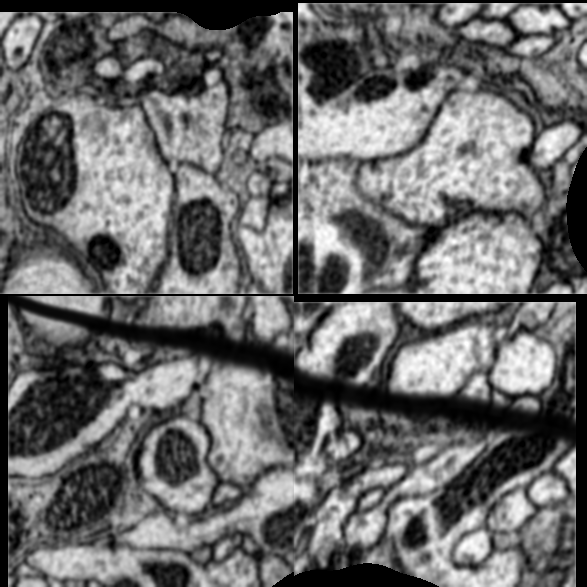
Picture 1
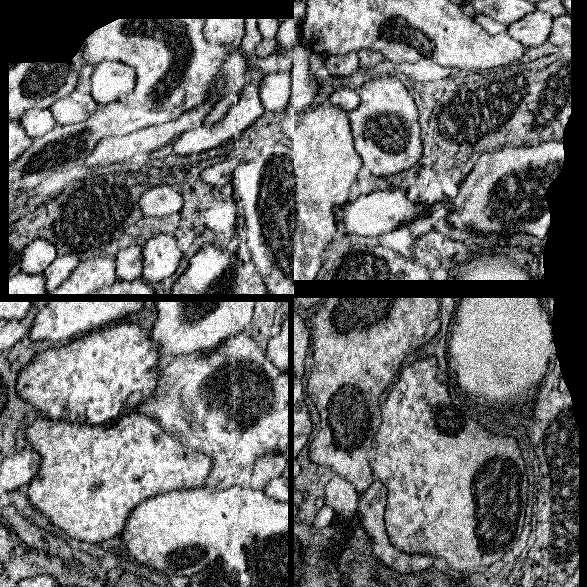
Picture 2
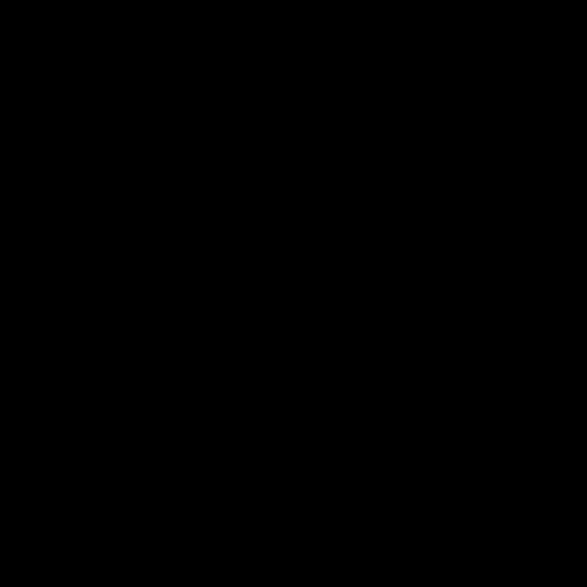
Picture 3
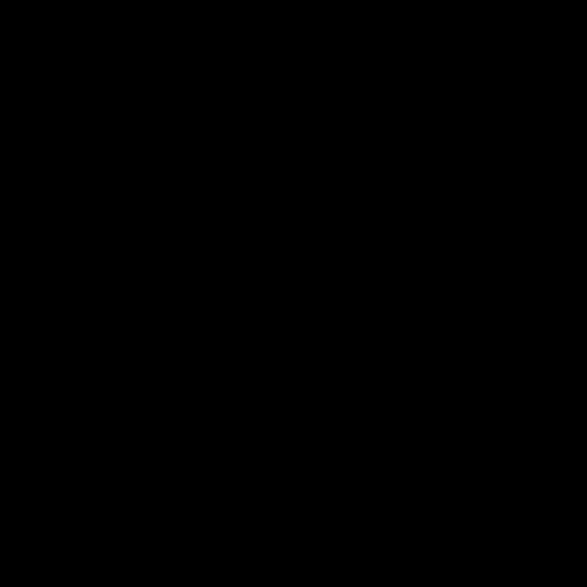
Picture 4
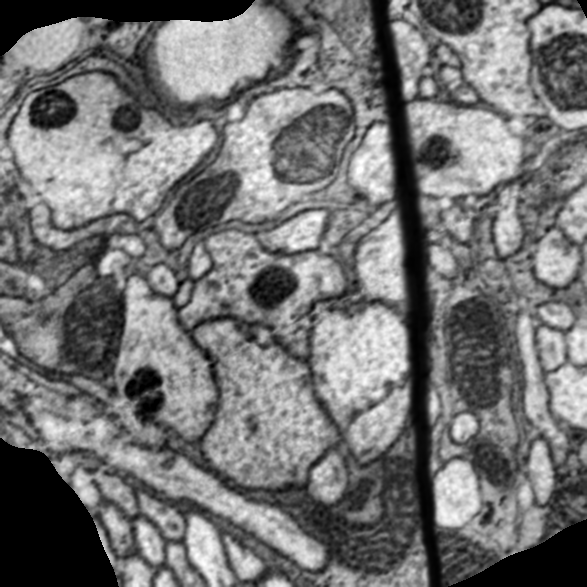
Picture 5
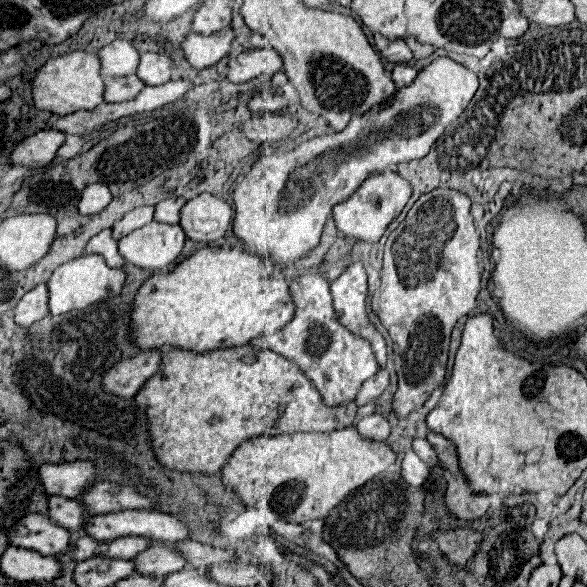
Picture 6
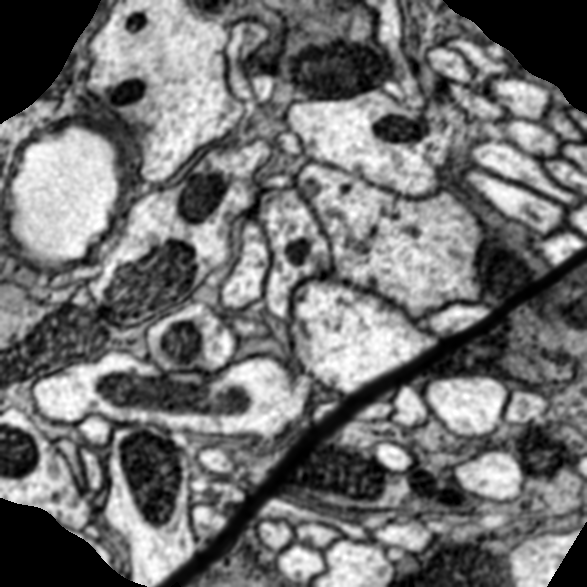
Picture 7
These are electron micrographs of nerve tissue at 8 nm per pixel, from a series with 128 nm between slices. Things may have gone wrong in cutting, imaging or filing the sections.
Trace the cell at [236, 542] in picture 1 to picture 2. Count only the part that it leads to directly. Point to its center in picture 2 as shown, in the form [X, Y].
[342, 67]

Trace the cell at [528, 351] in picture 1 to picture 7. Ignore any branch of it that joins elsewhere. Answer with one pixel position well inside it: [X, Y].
[495, 474]

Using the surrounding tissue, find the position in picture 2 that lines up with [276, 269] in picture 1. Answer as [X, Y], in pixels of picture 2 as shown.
[268, 397]

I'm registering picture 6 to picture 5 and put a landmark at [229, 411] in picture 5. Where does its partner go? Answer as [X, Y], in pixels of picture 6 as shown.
[215, 436]

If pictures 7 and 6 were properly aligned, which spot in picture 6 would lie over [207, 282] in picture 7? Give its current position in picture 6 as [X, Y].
[388, 264]

